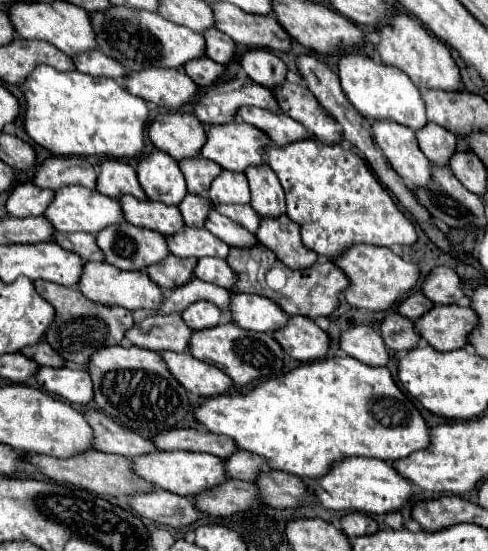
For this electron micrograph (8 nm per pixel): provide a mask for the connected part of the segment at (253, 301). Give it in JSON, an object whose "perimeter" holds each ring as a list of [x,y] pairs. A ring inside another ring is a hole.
{"perimeter":[[[233,294],[233,322],[245,330],[255,332],[277,332],[289,322],[285,314],[273,300],[257,294]]]}

